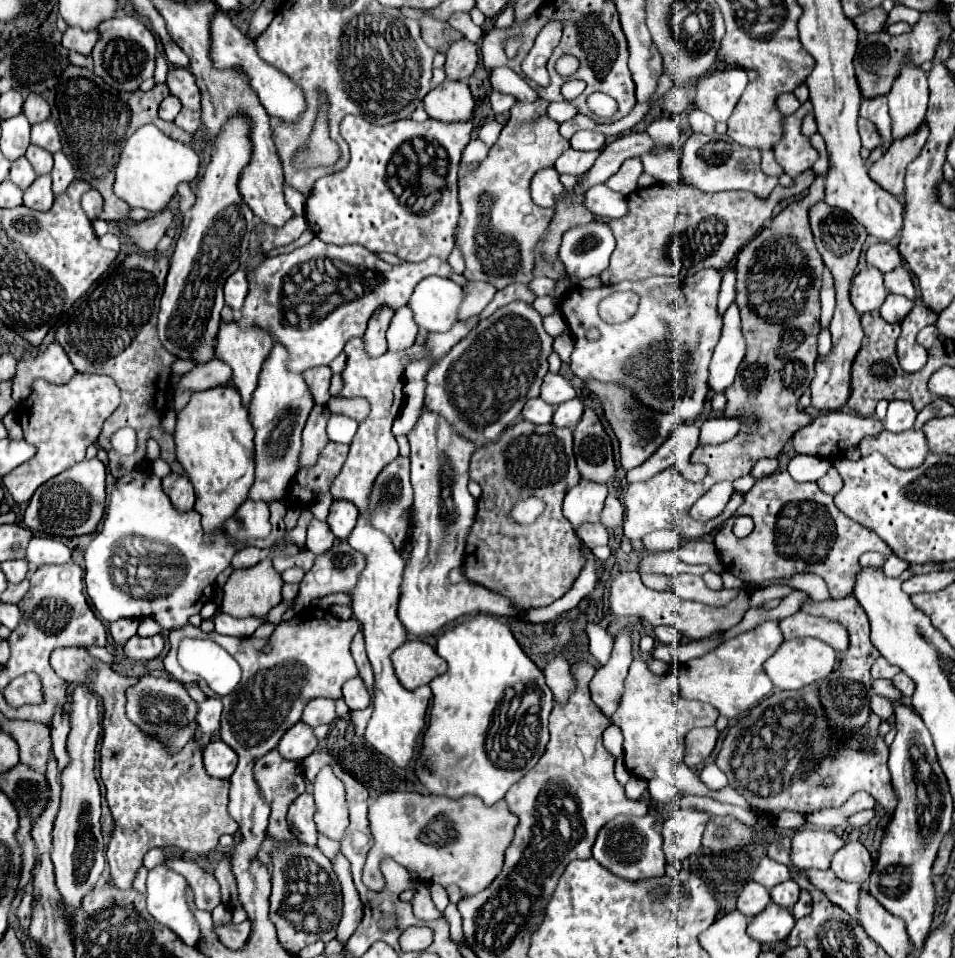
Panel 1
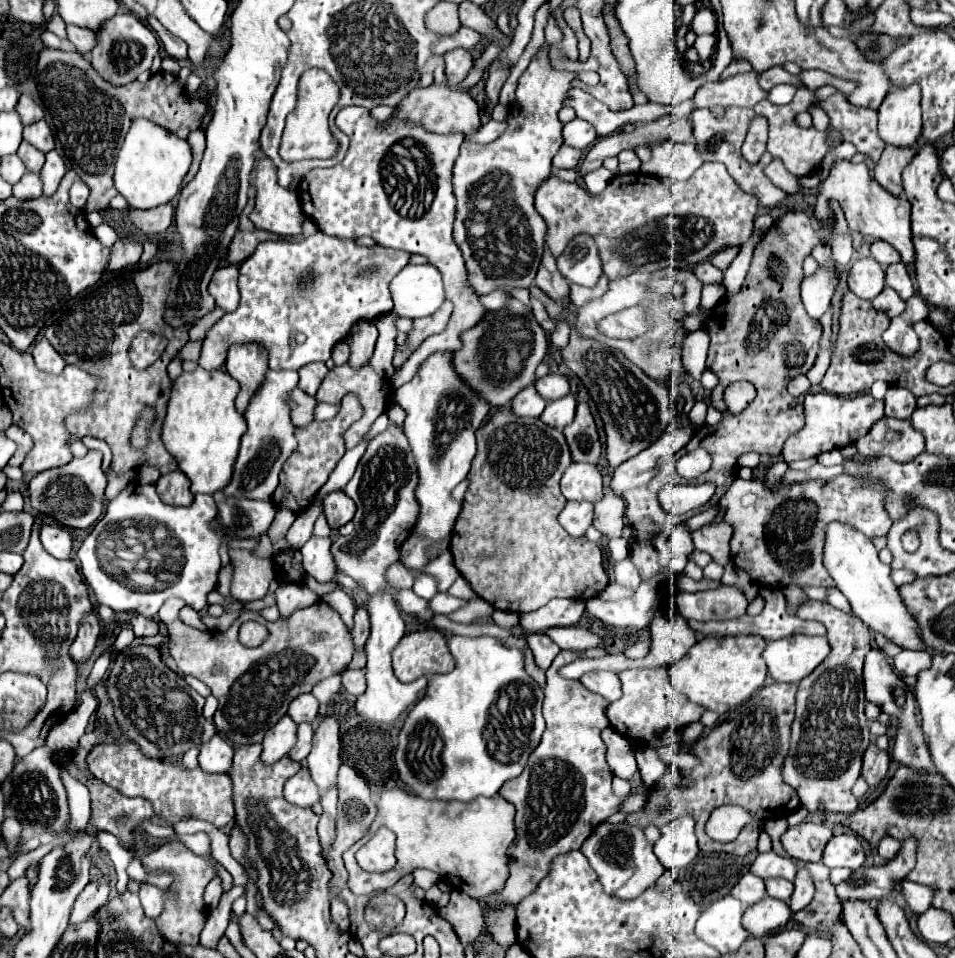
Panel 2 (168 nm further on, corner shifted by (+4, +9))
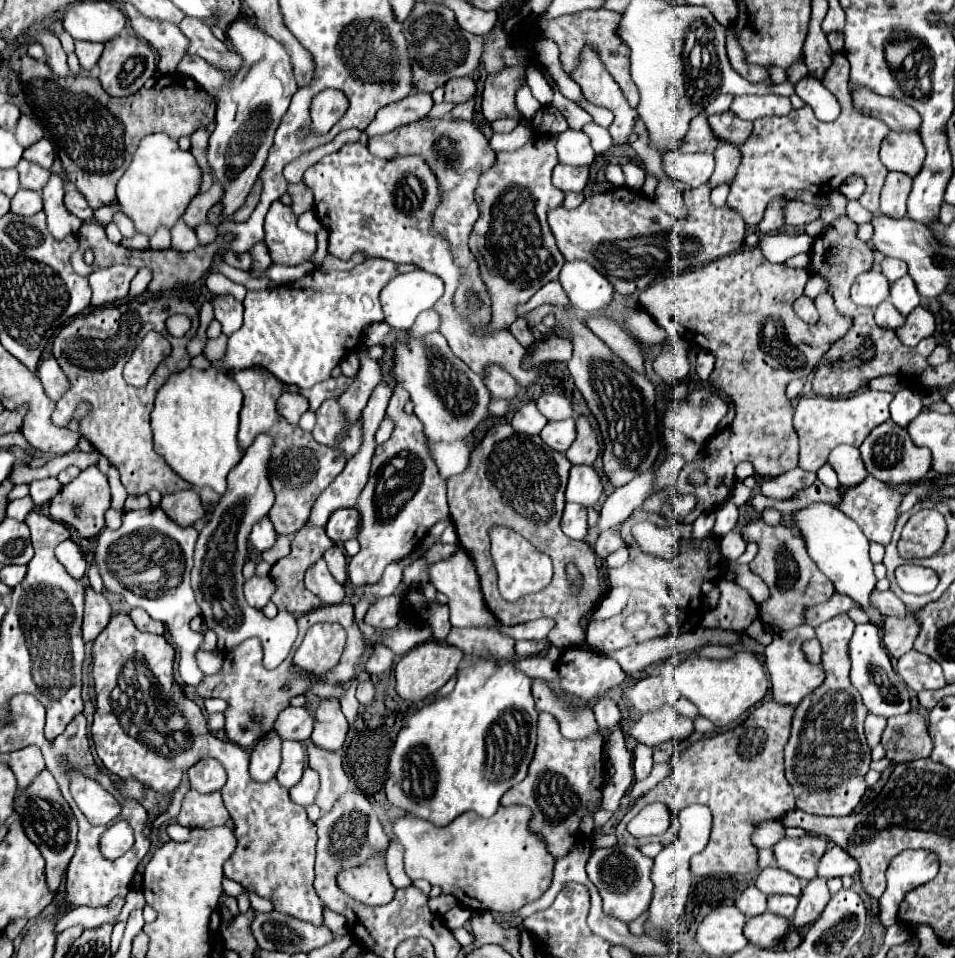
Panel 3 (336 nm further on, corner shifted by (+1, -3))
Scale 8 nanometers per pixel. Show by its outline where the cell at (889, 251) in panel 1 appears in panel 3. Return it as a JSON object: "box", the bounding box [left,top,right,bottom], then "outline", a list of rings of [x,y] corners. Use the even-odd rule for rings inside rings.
{"box":[881,258,907,284],"outline":[[[885,258],[881,262],[881,272],[887,276],[887,280],[893,284],[897,282],[901,276],[907,274],[907,264],[903,260],[897,260],[897,258]]]}

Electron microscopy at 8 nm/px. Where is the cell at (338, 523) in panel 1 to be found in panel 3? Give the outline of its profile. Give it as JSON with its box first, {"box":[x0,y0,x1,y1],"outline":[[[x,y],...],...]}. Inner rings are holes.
{"box":[327,508,359,544],"outline":[[[339,508],[337,512],[333,512],[333,516],[329,516],[329,524],[327,524],[327,536],[335,542],[335,544],[343,544],[351,538],[357,536],[359,532],[359,512],[355,508]]]}

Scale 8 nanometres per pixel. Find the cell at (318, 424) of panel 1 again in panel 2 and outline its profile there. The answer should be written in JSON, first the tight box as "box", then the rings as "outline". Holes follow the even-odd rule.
{"box":[290,388,318,426],"outline":[[[296,388],[290,396],[290,408],[292,408],[292,424],[294,426],[306,426],[314,422],[314,408],[318,400],[300,388]]]}

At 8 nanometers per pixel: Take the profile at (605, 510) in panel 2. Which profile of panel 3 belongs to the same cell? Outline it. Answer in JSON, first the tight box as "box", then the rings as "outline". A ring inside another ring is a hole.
{"box":[593,530,623,558],"outline":[[[605,530],[605,532],[601,532],[601,536],[597,538],[593,550],[595,550],[595,554],[597,554],[599,558],[607,558],[611,552],[615,552],[615,550],[621,548],[621,546],[623,546],[623,540],[621,540],[619,532],[617,532],[617,530]]]}

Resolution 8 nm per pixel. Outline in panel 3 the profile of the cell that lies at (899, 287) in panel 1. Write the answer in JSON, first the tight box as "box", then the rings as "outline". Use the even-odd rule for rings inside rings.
{"box":[889,274,919,316],"outline":[[[907,274],[907,276],[903,276],[901,280],[897,280],[893,286],[891,286],[891,296],[889,296],[889,300],[891,300],[891,304],[903,314],[903,316],[907,316],[913,308],[917,308],[919,306],[919,292],[917,292],[917,288],[915,288],[915,284],[913,284],[913,278]]]}

